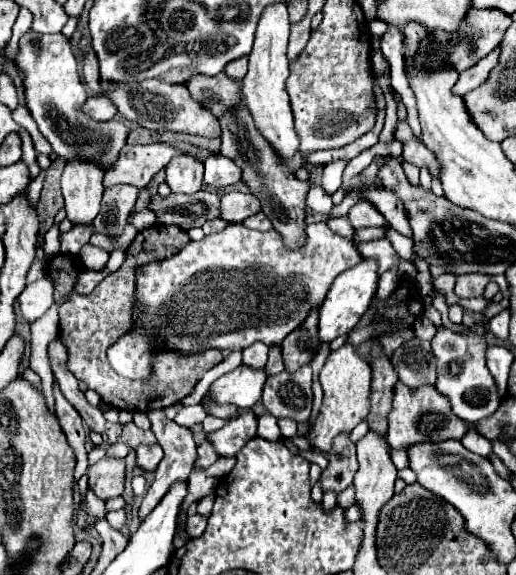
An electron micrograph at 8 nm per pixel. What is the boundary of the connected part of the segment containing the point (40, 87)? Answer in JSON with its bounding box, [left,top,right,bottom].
[17,31,129,171]

